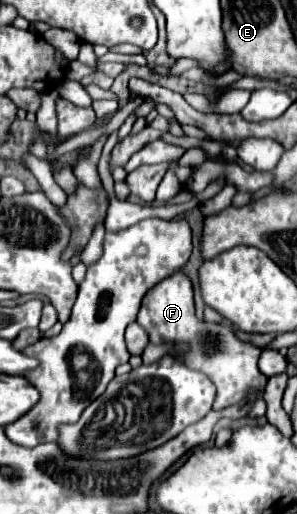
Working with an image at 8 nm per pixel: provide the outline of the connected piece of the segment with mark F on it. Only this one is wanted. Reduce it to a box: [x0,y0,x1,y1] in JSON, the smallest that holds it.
[137,268,267,410]

